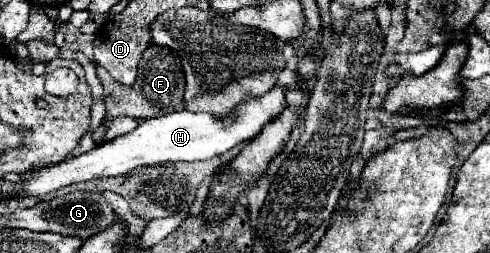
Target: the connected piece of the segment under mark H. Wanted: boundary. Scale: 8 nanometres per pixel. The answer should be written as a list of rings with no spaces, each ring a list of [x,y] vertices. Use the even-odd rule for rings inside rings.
[[[275,85],[271,91],[265,95],[257,97],[247,97],[243,105],[237,105],[233,115],[227,115],[225,119],[217,119],[215,115],[209,113],[191,113],[191,111],[179,111],[179,113],[169,113],[163,117],[147,119],[143,121],[135,131],[129,135],[117,137],[105,145],[99,145],[91,149],[89,153],[83,153],[79,157],[73,157],[69,161],[53,163],[47,167],[41,167],[39,171],[33,171],[25,181],[21,181],[21,189],[25,195],[43,195],[49,191],[57,191],[65,185],[71,183],[81,183],[81,181],[93,181],[101,177],[113,177],[113,175],[123,175],[129,169],[141,167],[141,165],[157,165],[157,163],[167,163],[167,161],[203,161],[217,157],[235,145],[251,141],[267,123],[271,123],[275,117],[283,113],[287,107],[285,103],[285,89]]]

